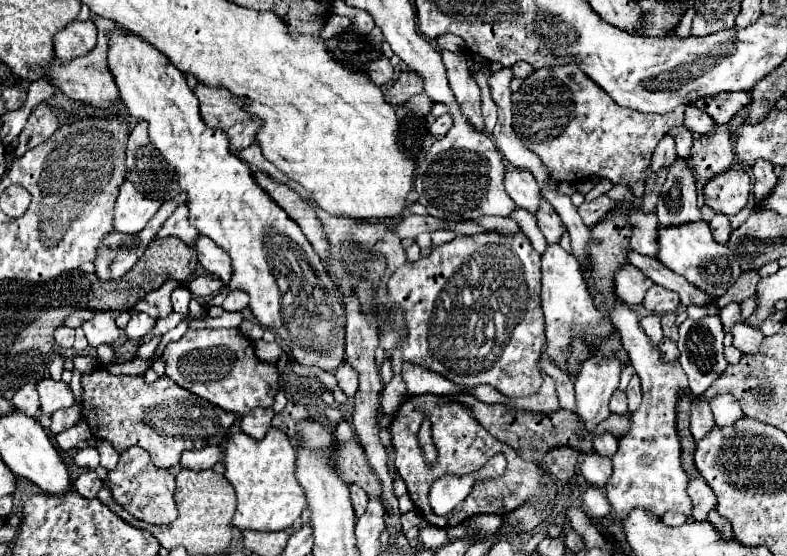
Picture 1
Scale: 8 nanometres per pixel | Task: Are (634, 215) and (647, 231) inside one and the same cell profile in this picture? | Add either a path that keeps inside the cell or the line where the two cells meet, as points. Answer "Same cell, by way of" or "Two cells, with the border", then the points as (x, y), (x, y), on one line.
Same cell, by way of (643, 222)

